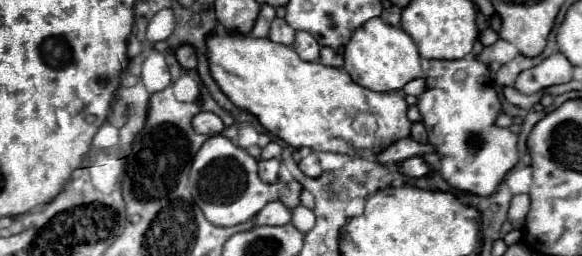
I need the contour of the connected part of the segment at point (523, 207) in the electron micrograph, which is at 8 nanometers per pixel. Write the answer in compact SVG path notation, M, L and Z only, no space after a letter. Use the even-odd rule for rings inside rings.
M515 195L511 201L511 209L509 209L509 221L513 225L513 229L523 229L525 225L525 217L529 211L529 195Z

